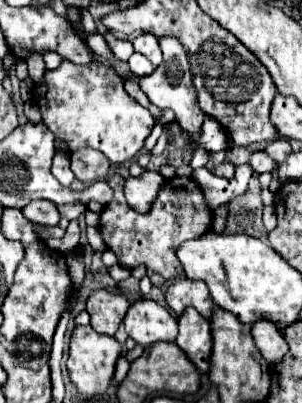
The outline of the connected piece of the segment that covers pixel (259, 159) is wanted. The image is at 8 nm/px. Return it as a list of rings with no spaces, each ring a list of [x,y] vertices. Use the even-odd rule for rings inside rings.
[[[254,152],[254,154],[250,154],[248,164],[250,164],[252,170],[258,172],[258,174],[262,174],[262,172],[272,172],[272,170],[276,168],[276,162],[270,160],[264,152]]]

